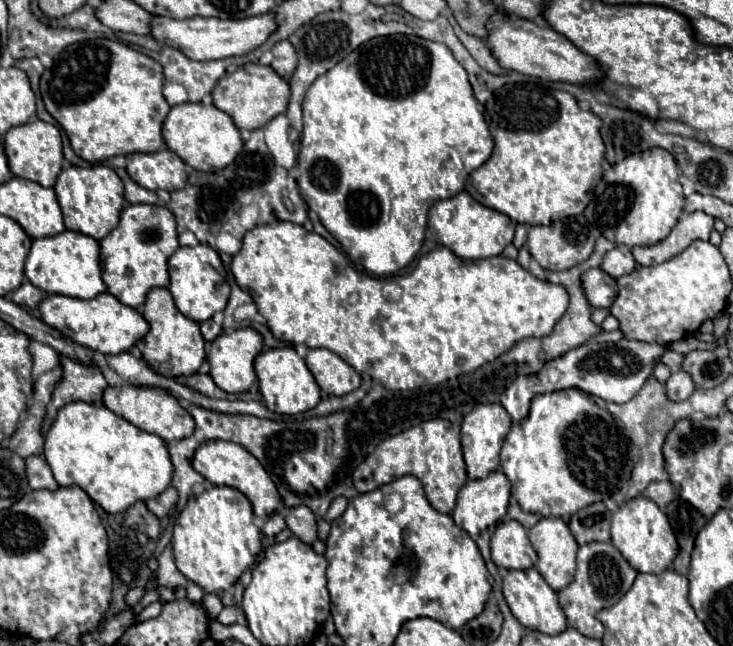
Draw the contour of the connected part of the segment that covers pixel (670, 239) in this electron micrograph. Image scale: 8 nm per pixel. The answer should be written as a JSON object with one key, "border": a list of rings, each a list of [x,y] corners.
{"border":[[[684,212],[664,240],[652,246],[634,246],[632,256],[640,266],[658,266],[678,256],[694,240],[708,240],[712,228],[714,228],[712,216],[706,216],[704,212],[692,212],[692,214]]]}

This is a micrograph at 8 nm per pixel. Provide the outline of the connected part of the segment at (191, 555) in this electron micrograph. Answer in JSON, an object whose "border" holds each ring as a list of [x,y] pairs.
{"border":[[[212,486],[198,496],[190,496],[174,522],[176,568],[204,592],[230,590],[260,552],[260,530],[252,524],[252,516],[248,498],[230,486]]]}

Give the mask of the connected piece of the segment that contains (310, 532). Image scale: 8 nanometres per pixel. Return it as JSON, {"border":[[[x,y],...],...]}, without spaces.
{"border":[[[294,506],[288,510],[284,518],[286,518],[286,526],[302,542],[312,544],[316,540],[316,516],[310,512],[308,506]]]}

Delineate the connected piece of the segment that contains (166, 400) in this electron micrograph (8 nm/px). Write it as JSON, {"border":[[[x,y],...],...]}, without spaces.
{"border":[[[120,386],[120,388],[106,388],[104,390],[104,406],[112,412],[118,412],[124,420],[130,420],[132,424],[138,424],[138,428],[146,428],[146,432],[154,432],[156,436],[162,436],[162,440],[182,440],[188,438],[194,432],[194,420],[192,416],[174,400],[166,390],[160,388],[148,388],[148,386]]]}

